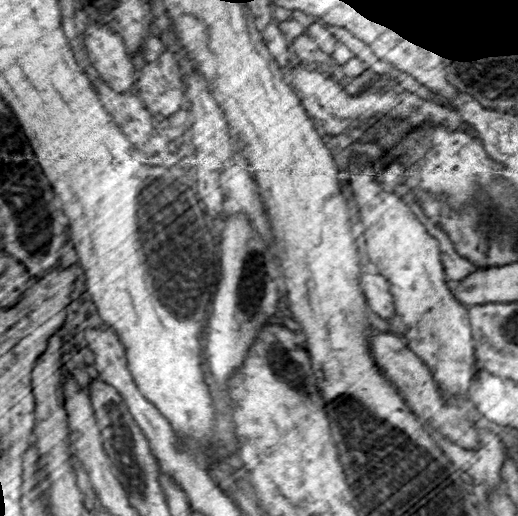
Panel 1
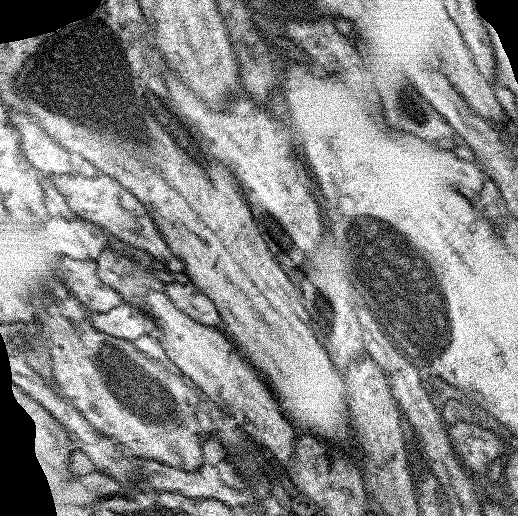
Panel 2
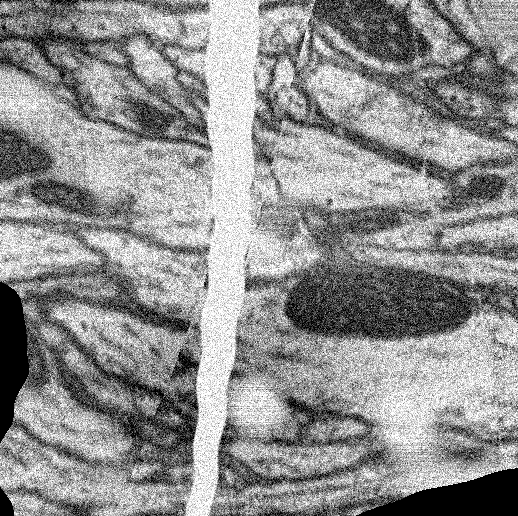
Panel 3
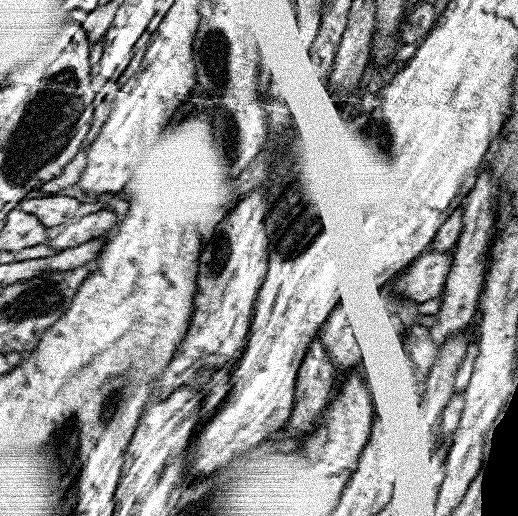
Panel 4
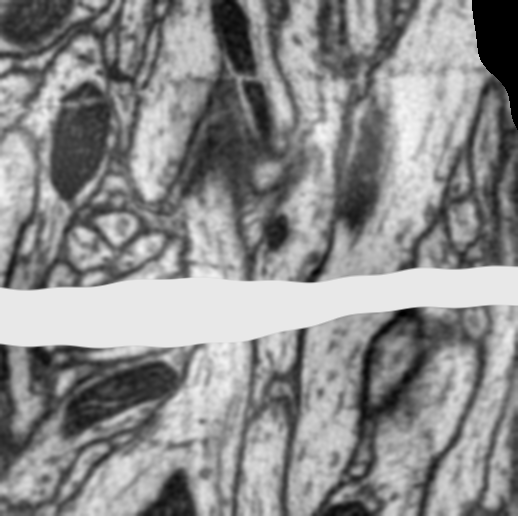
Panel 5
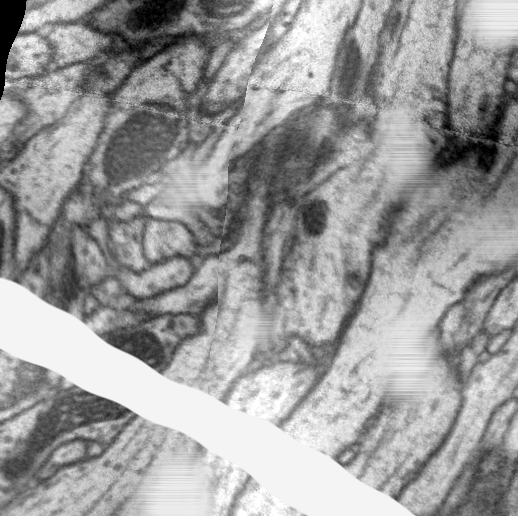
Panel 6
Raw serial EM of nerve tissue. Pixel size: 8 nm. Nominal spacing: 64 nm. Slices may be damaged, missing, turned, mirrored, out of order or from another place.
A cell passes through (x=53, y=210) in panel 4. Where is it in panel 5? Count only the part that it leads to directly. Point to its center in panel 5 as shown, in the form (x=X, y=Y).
(x=116, y=229)

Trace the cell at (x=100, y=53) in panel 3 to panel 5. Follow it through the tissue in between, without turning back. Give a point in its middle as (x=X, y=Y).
(x=69, y=377)

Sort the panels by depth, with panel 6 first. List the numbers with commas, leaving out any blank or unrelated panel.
6, 5, 4, 3, 2, 1

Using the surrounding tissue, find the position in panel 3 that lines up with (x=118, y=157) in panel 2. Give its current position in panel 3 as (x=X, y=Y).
(x=72, y=130)

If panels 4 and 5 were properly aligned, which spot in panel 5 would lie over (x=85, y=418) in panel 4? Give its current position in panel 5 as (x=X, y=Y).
(x=195, y=457)

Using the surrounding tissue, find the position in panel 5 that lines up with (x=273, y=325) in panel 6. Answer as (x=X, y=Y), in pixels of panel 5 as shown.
(x=254, y=363)

